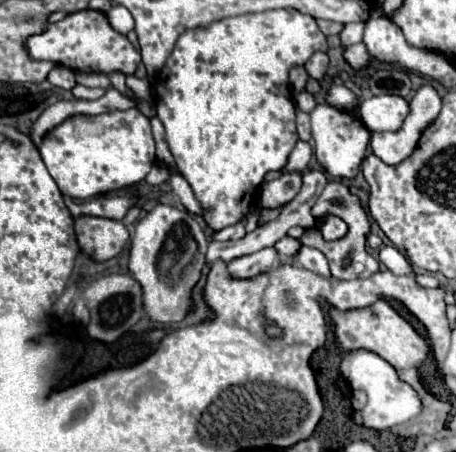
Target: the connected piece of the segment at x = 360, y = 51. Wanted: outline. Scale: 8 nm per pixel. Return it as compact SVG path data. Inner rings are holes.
M352 44L352 46L346 46L344 48L344 60L354 68L354 70L360 70L362 66L366 66L372 56L368 54L366 46L364 44Z

